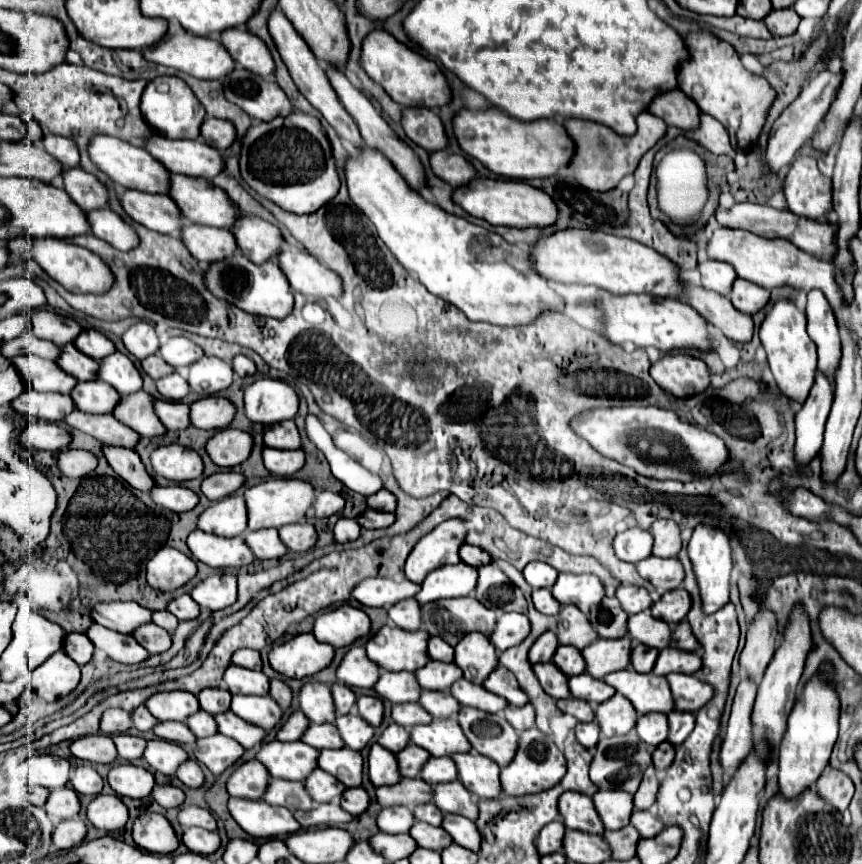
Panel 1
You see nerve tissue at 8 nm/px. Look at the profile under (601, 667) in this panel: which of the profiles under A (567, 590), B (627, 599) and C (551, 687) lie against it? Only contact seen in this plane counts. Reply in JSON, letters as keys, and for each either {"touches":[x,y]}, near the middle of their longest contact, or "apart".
{"A":"apart","B":"apart","C":"apart"}

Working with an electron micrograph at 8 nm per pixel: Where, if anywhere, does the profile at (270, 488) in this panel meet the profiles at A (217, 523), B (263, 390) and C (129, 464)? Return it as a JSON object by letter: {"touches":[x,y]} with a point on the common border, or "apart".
{"A":{"touches":[246,511]},"B":"apart","C":"apart"}

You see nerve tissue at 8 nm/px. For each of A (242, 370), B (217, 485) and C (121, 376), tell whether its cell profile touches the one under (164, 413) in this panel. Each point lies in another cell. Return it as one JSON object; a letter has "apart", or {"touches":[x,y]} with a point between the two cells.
{"A":"apart","B":"apart","C":"apart"}

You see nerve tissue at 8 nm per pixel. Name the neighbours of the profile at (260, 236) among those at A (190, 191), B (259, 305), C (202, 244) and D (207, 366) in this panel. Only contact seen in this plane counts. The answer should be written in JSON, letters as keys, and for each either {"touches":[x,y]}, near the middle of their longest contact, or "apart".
{"A":{"touches":[234,220]},"B":{"touches":[254,261]},"C":{"touches":[234,239]},"D":"apart"}

